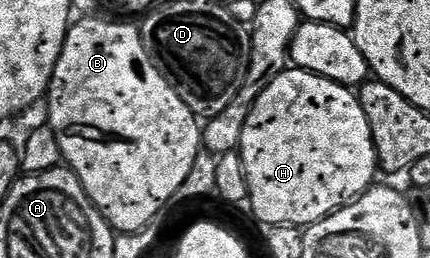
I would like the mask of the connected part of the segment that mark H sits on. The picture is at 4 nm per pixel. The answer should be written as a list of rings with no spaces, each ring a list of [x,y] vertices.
[[[285,70],[258,96],[246,128],[242,128],[238,153],[248,181],[250,205],[265,227],[312,226],[371,190],[377,181],[376,145],[359,97],[349,87],[305,70]]]

